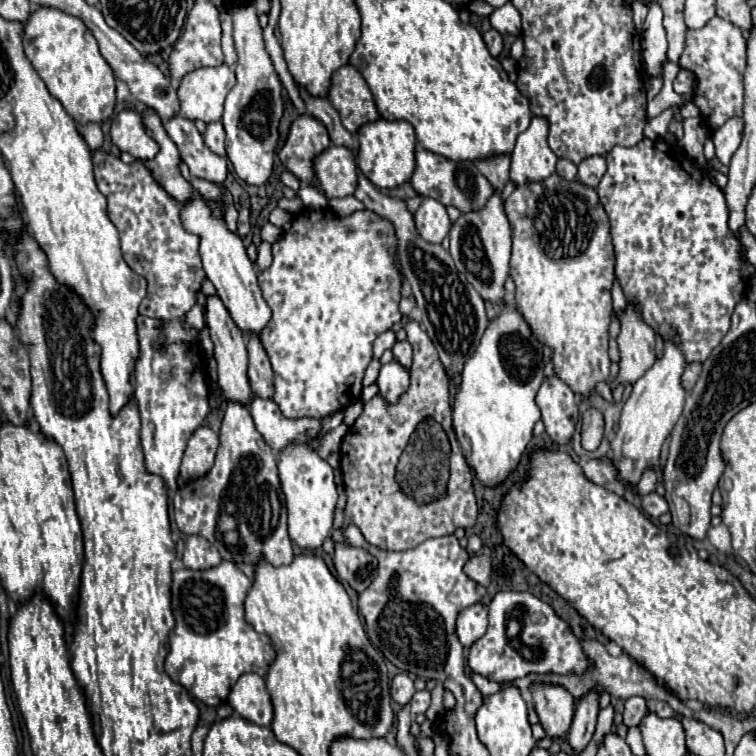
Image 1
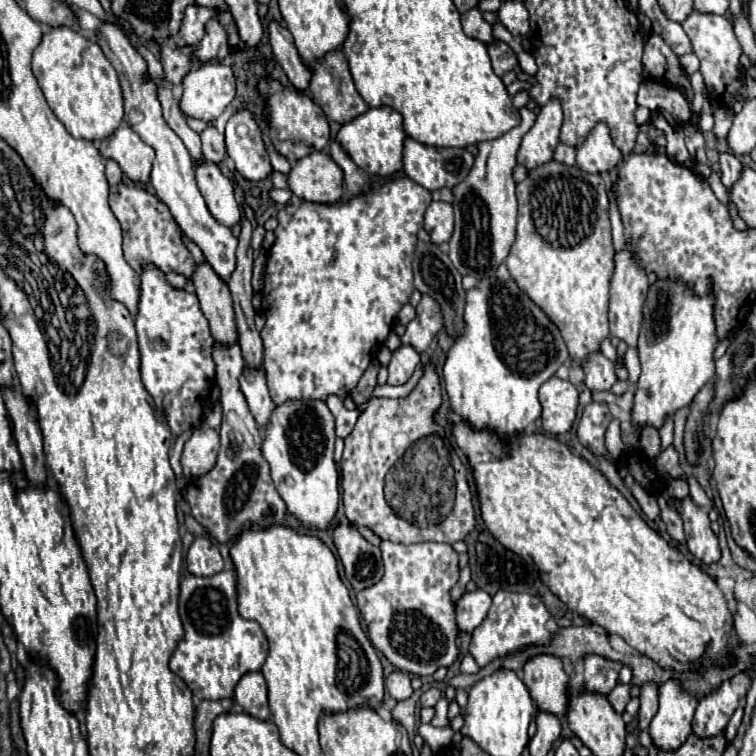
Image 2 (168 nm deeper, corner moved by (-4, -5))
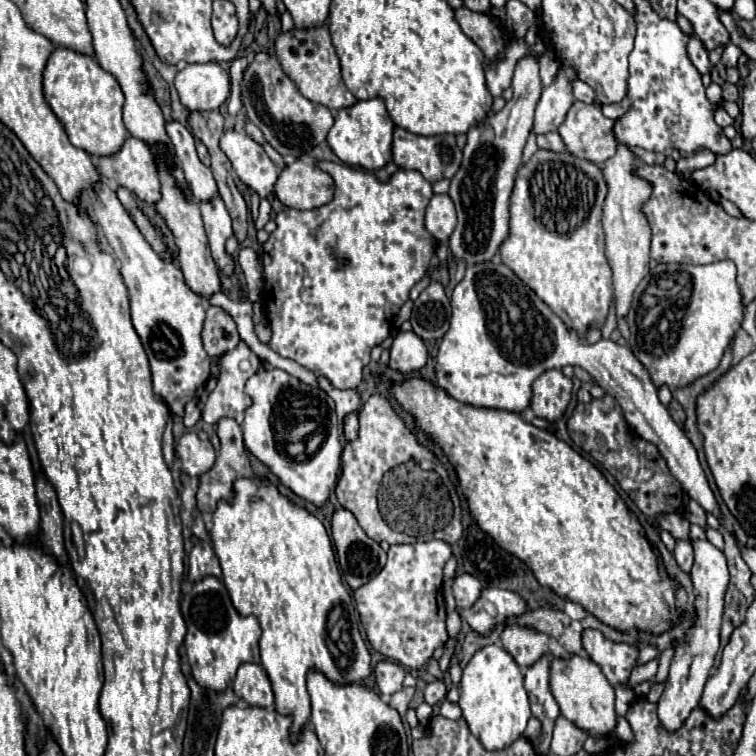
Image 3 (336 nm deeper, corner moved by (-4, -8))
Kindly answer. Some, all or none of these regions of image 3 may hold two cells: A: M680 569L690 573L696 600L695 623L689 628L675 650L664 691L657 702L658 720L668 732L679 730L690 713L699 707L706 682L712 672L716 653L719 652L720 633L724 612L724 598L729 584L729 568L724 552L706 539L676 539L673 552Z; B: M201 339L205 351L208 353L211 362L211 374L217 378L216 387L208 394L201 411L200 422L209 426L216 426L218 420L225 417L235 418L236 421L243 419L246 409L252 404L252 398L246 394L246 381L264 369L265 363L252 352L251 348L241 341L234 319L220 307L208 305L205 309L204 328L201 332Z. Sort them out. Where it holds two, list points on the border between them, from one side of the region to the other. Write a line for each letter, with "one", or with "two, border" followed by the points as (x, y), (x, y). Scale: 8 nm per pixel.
A: two, border (690, 540), (693, 562), (689, 572)
B: two, border (241, 341), (216, 362), (219, 368), (217, 378)

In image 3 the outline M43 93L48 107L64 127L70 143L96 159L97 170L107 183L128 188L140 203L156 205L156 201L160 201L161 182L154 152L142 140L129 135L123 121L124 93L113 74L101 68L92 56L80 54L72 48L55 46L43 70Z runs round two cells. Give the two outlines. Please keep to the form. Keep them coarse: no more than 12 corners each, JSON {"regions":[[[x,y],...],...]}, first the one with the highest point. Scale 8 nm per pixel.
{"regions":[[[55,46],[43,93],[93,158],[129,137],[124,93],[94,57]],[[129,135],[96,158],[107,183],[156,205],[161,182],[151,147]]]}

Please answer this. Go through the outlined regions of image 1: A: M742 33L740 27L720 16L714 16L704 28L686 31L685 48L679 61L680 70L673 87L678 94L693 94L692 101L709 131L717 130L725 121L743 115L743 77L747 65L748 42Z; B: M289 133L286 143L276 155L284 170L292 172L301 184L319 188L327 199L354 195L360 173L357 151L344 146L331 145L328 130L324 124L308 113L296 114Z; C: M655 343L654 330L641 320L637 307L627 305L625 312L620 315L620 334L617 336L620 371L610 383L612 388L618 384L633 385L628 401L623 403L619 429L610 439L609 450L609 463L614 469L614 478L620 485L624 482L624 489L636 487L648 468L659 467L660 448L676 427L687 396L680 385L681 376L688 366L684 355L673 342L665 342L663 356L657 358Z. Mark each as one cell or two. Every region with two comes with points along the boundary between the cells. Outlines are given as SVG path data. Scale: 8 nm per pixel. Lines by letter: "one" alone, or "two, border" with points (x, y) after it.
A: two, border (680, 67), (687, 68), (693, 74), (693, 93)
B: two, border (331, 145), (313, 161), (315, 177), (319, 187)
C: two, border (657, 358), (645, 372), (632, 384)

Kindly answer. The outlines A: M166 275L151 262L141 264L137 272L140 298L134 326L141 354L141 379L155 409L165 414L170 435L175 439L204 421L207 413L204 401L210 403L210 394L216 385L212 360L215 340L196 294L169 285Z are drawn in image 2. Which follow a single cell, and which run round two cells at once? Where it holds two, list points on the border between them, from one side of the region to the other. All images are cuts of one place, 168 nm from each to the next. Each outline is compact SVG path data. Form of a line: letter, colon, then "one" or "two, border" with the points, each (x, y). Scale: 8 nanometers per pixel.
A: one

